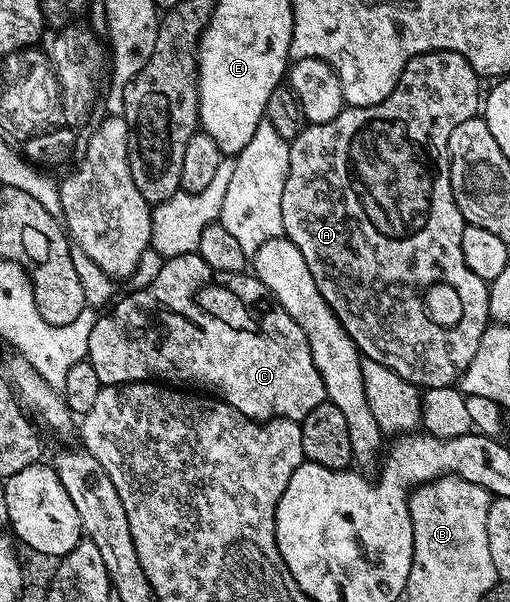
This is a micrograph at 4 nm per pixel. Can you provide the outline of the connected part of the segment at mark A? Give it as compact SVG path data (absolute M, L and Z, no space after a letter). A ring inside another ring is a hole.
M436 50L426 54L416 54L410 58L407 68L403 68L397 86L383 100L374 106L349 106L341 111L335 120L327 124L309 124L299 137L289 142L289 167L287 168L287 184L283 184L283 228L284 237L290 238L303 252L303 260L307 260L307 268L311 268L311 276L315 276L315 288L319 288L319 296L327 300L327 304L337 314L345 331L351 336L358 351L364 357L377 361L381 365L396 372L411 385L424 388L443 388L453 386L461 373L469 367L475 352L479 349L479 340L486 326L490 325L489 287L463 260L463 228L467 223L455 204L455 196L451 192L451 176L449 175L449 141L451 132L463 120L478 117L483 106L482 79L471 68L471 64L463 56L446 50ZM432 286L446 286L457 297L459 311L451 320L443 320L431 310L425 310L425 297Z

